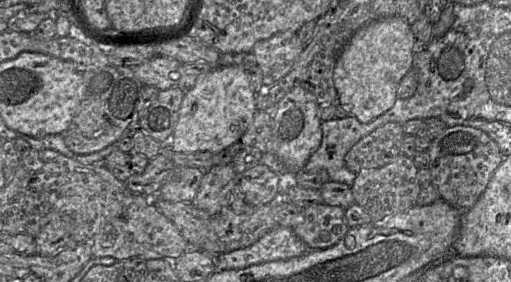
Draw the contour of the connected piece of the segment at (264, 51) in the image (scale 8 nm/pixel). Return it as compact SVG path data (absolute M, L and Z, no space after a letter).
M279 32L255 43L252 52L262 71L262 84L273 85L287 75L305 45L297 32Z

